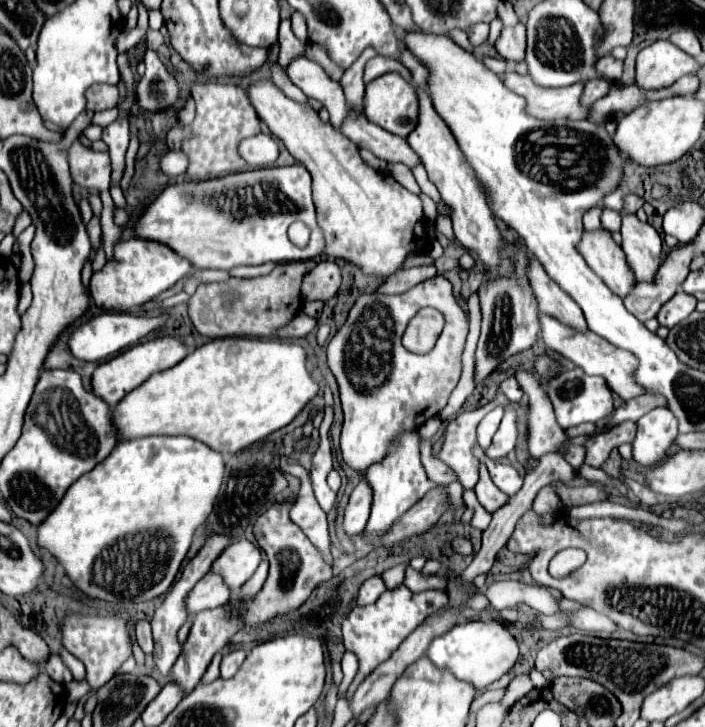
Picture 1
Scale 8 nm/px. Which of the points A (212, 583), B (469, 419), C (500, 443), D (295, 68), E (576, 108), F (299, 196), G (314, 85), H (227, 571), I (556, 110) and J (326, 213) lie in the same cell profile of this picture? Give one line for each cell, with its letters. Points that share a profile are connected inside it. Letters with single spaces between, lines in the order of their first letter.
A
B
C
D G
E I
F
H
J

